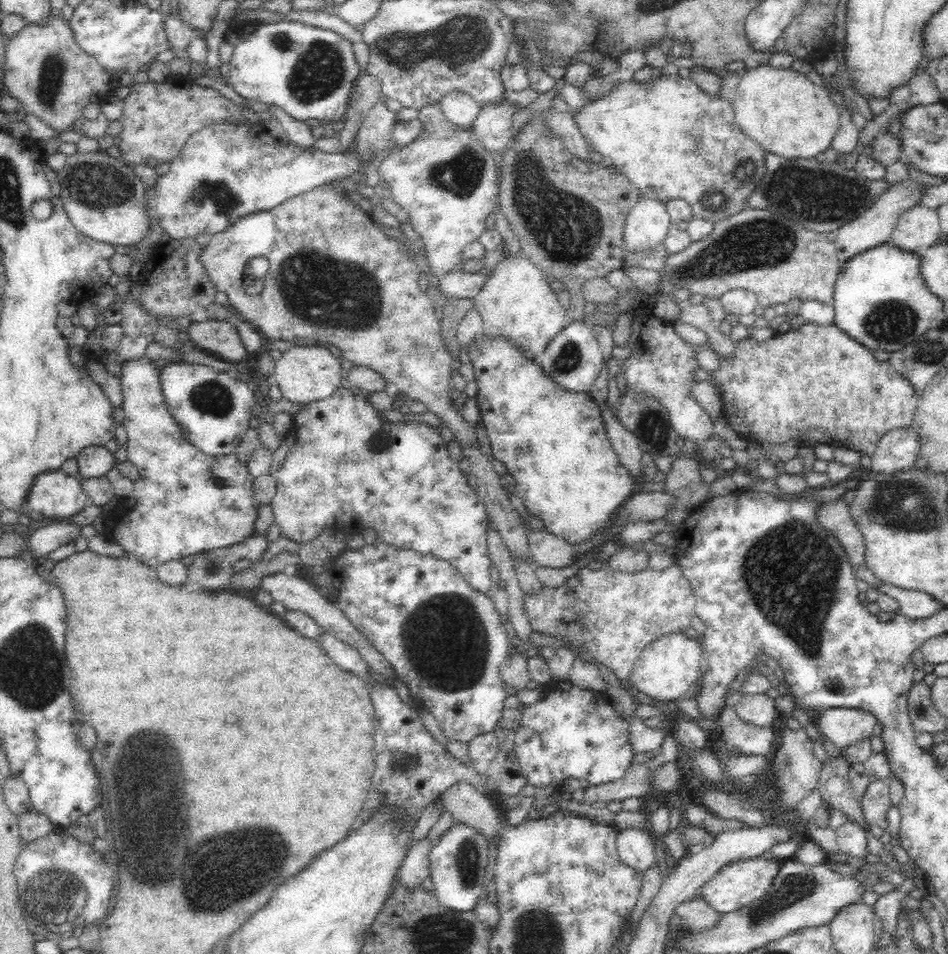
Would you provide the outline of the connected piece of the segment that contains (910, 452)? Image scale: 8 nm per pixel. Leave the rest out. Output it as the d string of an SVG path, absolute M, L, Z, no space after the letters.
M912 425L891 428L878 439L871 454L871 470L874 472L898 472L914 468L920 448L920 439Z

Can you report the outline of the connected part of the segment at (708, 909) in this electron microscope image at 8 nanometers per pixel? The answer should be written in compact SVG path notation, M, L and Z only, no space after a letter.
M699 896L683 902L675 909L675 912L684 918L685 928L697 934L716 928L722 920L722 913L716 911L704 898Z

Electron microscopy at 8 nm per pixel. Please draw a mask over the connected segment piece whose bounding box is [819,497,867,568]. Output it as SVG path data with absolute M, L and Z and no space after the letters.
M841 497L825 504L819 522L840 540L854 568L866 567L867 547L864 534L858 529L848 504Z

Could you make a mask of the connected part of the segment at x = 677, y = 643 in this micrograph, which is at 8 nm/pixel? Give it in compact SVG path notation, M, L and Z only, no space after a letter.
M671 632L649 642L637 656L628 674L636 690L654 700L676 702L693 693L696 680L702 675L704 661L702 639L691 632Z

